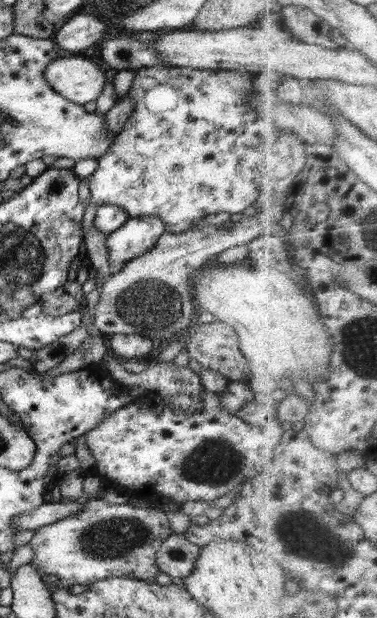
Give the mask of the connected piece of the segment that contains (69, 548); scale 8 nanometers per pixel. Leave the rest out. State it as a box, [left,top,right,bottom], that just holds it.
[29,498,173,592]

